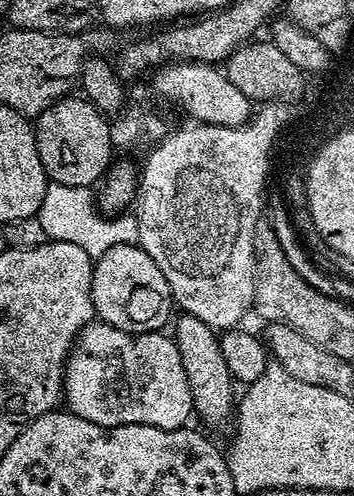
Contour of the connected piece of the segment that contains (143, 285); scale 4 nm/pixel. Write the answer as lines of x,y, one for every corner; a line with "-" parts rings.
119,244
95,259
91,276
93,313
105,324
136,335
163,329
174,303
164,274
140,245

